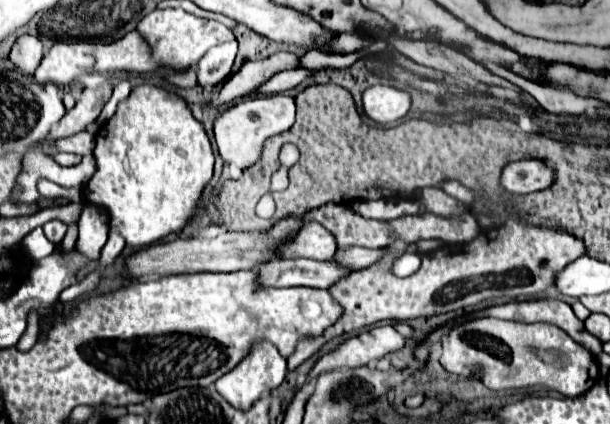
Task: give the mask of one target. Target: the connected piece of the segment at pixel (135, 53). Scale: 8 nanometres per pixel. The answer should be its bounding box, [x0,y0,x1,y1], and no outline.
[35,32,159,84]

